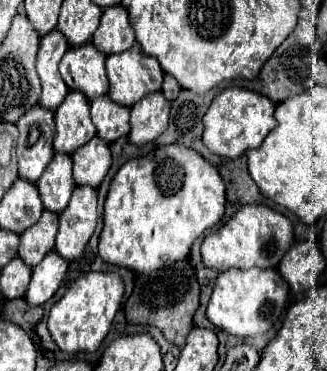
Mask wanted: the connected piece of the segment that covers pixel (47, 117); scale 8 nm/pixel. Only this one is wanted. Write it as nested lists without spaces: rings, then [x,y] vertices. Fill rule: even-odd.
[[[35,104],[29,112],[25,112],[19,118],[17,128],[19,128],[19,140],[17,140],[19,178],[37,182],[55,154],[53,112]]]

